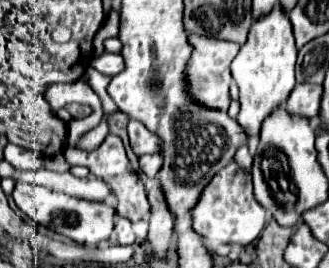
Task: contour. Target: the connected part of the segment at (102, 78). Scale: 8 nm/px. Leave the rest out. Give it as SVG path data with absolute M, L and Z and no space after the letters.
M91 67L87 69L86 73L89 77L89 85L99 96L99 99L101 99L102 108L103 111L105 111L105 115L107 115L107 113L113 113L113 111L117 111L117 107L115 107L115 105L111 105L111 101L109 101L109 94L106 90L111 77L103 75Z

